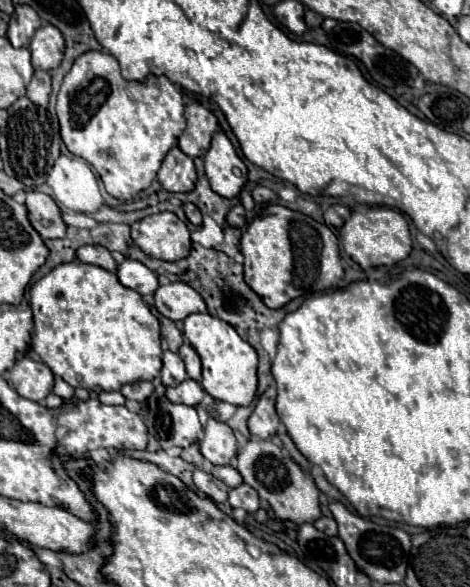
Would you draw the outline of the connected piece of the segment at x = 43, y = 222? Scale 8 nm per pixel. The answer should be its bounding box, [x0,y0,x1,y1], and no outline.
[26,190,66,240]

